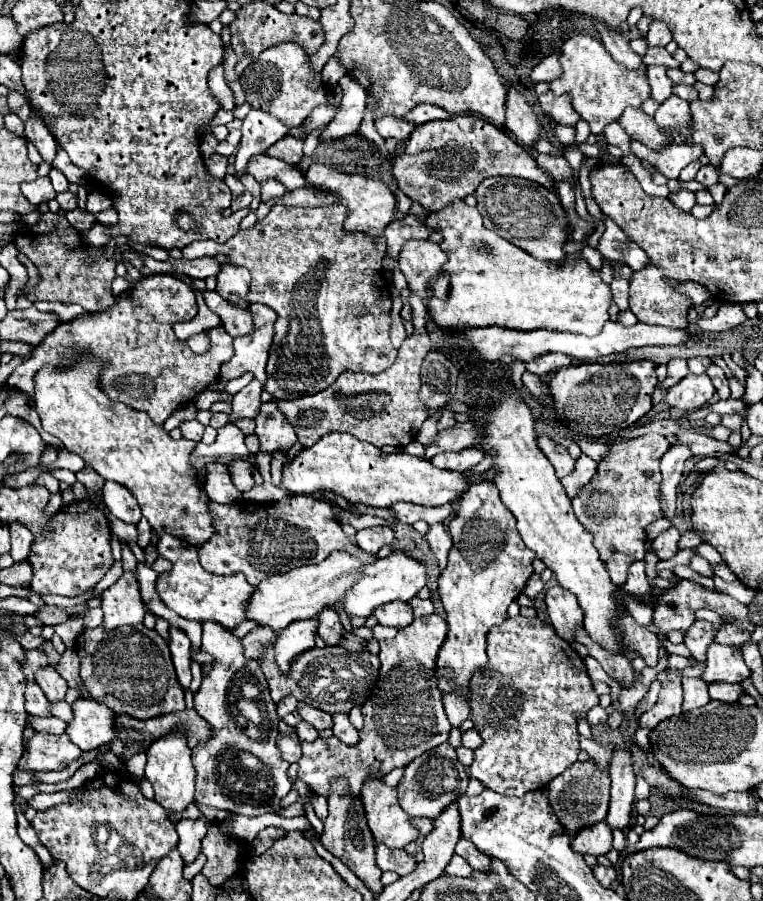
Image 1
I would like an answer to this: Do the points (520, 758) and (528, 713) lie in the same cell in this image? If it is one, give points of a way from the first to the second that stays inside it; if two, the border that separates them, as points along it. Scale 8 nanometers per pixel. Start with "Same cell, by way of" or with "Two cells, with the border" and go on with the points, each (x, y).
Same cell, by way of (525, 754), (525, 736), (521, 724)

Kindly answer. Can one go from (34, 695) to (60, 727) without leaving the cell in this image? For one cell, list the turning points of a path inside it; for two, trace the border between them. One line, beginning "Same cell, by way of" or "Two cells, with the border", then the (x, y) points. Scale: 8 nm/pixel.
Two cells, with the border (29, 714), (34, 717), (42, 718), (49, 718), (53, 716)

